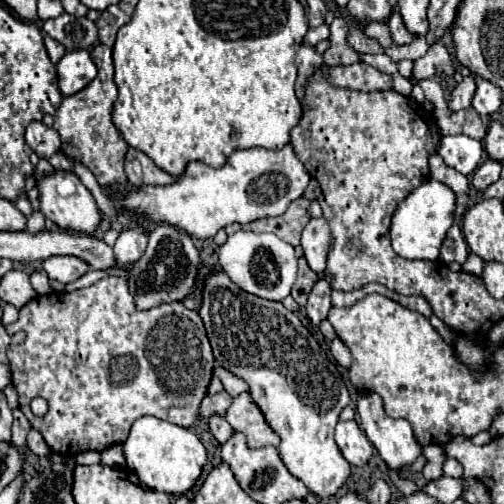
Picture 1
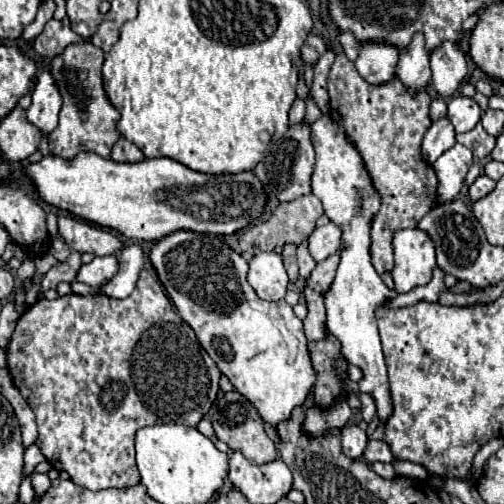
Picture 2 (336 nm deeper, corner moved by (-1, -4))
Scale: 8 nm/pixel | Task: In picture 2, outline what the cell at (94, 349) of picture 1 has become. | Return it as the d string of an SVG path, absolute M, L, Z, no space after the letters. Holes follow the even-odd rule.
M143 270L139 276L139 282L133 290L131 296L117 300L109 298L105 294L89 294L89 296L77 296L77 294L67 294L55 300L37 300L35 306L27 308L23 316L17 320L17 326L11 334L11 342L7 346L7 370L13 378L13 384L19 388L21 396L27 400L31 410L35 412L37 418L37 446L41 448L43 456L47 462L57 468L65 470L71 480L83 488L89 490L101 490L101 488L127 488L139 484L139 470L135 464L135 432L145 426L155 426L155 424L183 424L183 426L197 426L199 420L207 414L211 408L217 390L219 390L219 378L221 372L217 364L209 358L209 354L201 348L195 332L183 318L177 314L171 298L167 296L163 284L159 282L155 270Z

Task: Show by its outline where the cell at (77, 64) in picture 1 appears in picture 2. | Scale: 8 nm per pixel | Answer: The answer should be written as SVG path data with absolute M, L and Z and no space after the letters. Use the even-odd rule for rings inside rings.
M51 68L43 70L37 76L37 84L33 90L33 102L27 110L27 118L35 124L43 134L51 134L57 126L57 118L63 106L63 98L57 88L57 80L51 74Z

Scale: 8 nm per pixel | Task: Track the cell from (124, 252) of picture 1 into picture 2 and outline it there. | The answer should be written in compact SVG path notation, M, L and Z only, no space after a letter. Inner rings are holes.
M139 244L125 246L119 256L119 270L117 274L101 288L101 292L109 298L125 298L135 290L139 272L143 270L145 254Z

